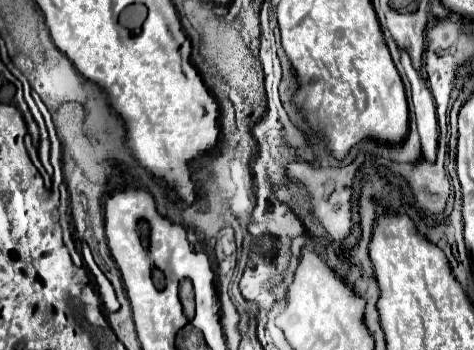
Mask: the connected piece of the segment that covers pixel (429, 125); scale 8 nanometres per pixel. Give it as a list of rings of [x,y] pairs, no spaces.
[[[401,51],[401,65],[403,65],[403,69],[409,77],[411,89],[413,89],[413,107],[415,107],[415,119],[417,119],[417,127],[419,127],[419,135],[421,135],[423,157],[433,163],[435,155],[437,155],[437,137],[439,137],[435,99],[433,99],[425,79],[413,69],[407,51]]]

